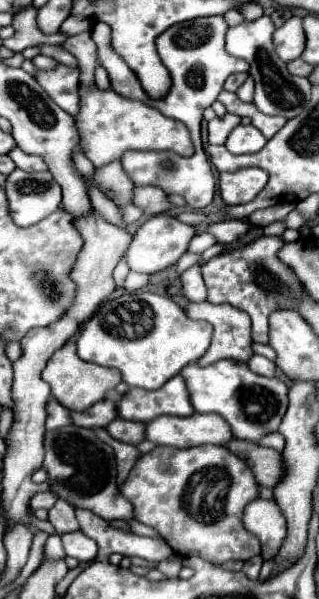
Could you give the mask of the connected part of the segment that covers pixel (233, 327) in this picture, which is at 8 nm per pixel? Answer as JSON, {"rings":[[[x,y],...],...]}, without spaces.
{"rings":[[[203,301],[203,303],[191,303],[187,309],[185,309],[187,317],[191,317],[193,320],[209,321],[213,325],[213,341],[207,349],[207,353],[197,361],[199,365],[209,365],[209,363],[215,363],[219,359],[237,359],[237,361],[249,361],[253,357],[253,339],[251,339],[251,321],[247,317],[247,313],[239,311],[239,309],[233,309],[231,305],[223,303],[223,305],[213,305],[209,301]]]}

